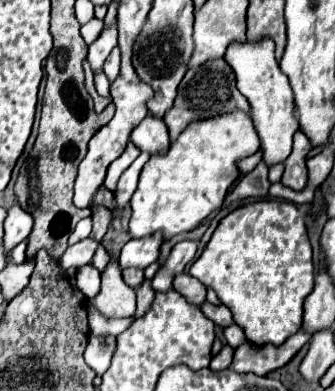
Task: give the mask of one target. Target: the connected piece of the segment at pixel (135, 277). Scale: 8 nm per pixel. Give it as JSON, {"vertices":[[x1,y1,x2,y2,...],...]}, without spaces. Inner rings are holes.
{"vertices":[[125,268,125,270,123,270,123,280,125,280,127,286,137,288,145,280,144,270,138,268]]}

